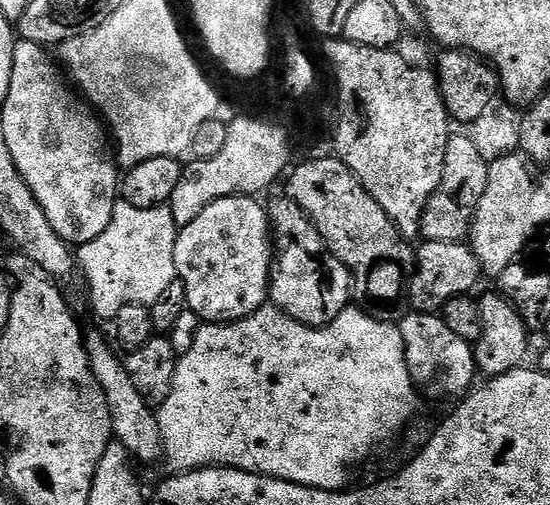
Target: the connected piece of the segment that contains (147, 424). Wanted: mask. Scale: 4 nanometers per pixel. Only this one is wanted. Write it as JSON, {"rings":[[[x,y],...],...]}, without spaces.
{"rings":[[[90,331],[87,333],[88,361],[98,386],[102,386],[106,394],[106,406],[110,406],[112,435],[115,443],[121,444],[133,461],[141,460],[144,464],[152,464],[164,456],[164,443],[160,424],[156,421],[156,412],[153,405],[146,403],[142,394],[138,394],[134,382],[130,382],[130,374],[126,374],[124,360],[112,353],[113,345],[109,344],[98,333]]]}

